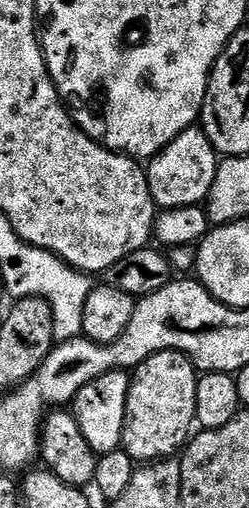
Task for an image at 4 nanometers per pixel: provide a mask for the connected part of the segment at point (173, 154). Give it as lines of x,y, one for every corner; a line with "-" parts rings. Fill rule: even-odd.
191,128
180,132
159,154
149,159
145,167
146,179
150,185
150,197
155,207
162,210
183,210
186,206
205,203
210,196
212,180
216,172
220,155
210,143
210,137
201,128

